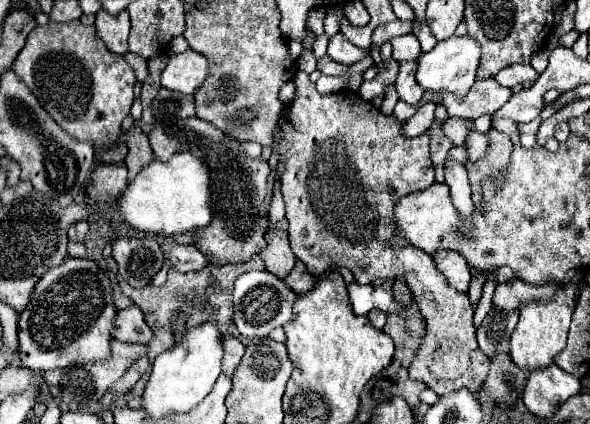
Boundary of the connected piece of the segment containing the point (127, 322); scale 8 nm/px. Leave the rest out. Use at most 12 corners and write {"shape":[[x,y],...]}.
{"shape":[[131,305],[117,313],[113,339],[149,343],[153,331],[143,311]]}

